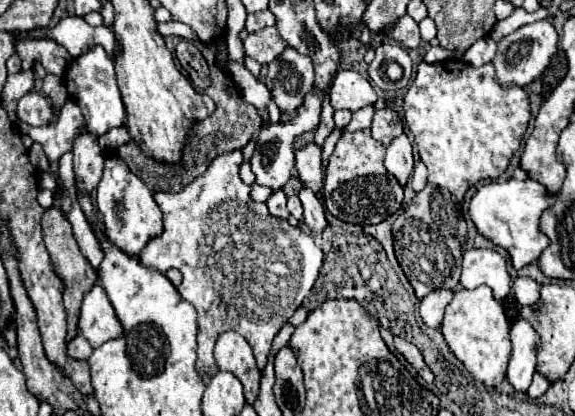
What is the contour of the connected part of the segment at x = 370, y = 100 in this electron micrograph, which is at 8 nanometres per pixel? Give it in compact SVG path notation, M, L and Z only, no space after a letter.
M339 71L333 79L329 97L333 99L335 109L349 109L351 113L375 105L379 99L371 83L357 71Z

